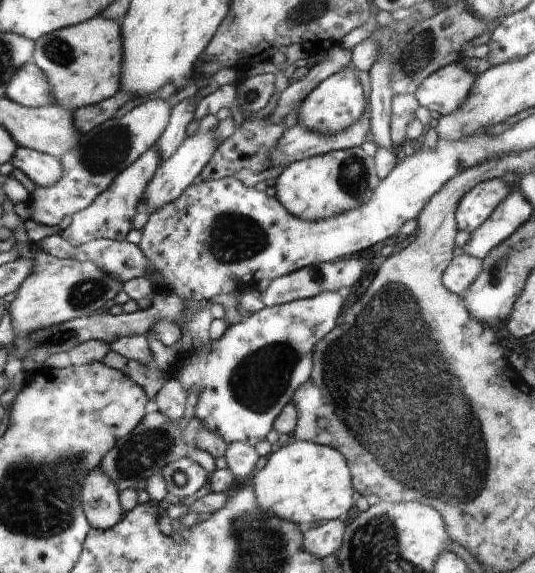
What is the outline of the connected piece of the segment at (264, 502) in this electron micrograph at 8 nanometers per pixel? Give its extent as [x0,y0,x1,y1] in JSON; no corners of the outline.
[252,441,355,529]

